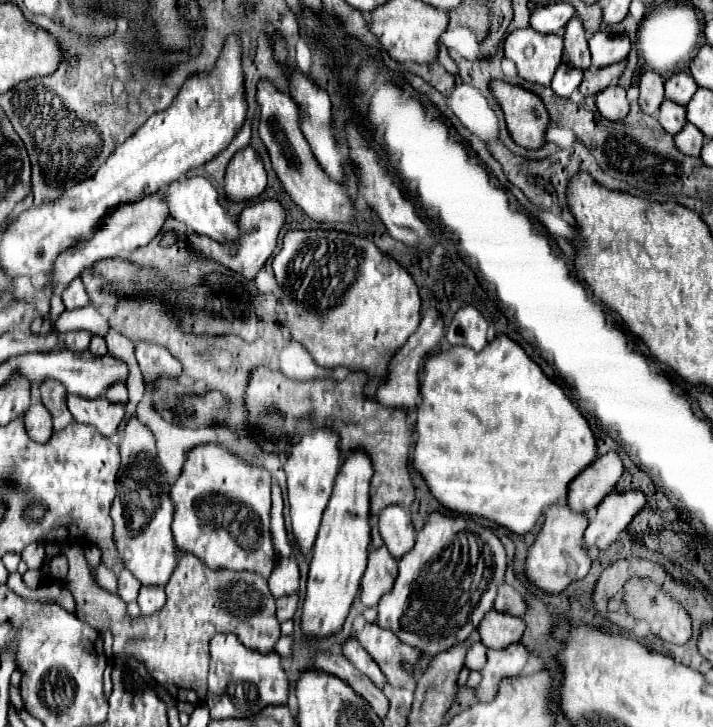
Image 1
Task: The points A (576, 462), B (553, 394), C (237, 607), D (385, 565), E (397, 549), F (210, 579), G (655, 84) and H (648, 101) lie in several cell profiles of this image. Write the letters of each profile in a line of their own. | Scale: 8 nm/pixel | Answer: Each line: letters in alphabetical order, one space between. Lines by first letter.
A B
C F
D
E
G H

